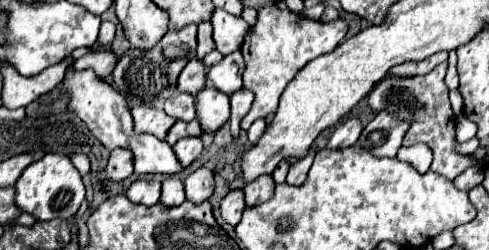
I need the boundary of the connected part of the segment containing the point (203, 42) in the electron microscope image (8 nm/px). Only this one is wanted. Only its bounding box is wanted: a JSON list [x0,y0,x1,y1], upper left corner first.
[196,23,214,59]

